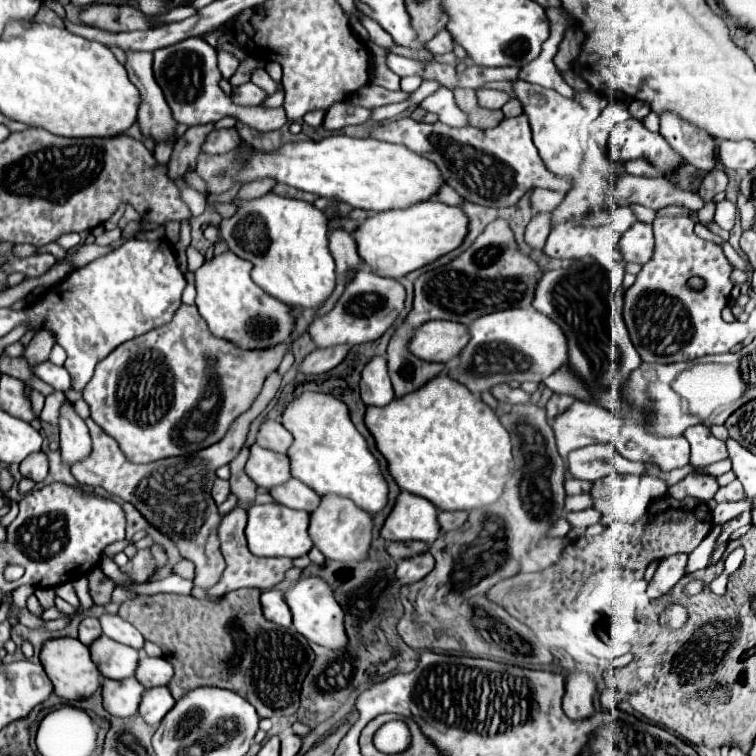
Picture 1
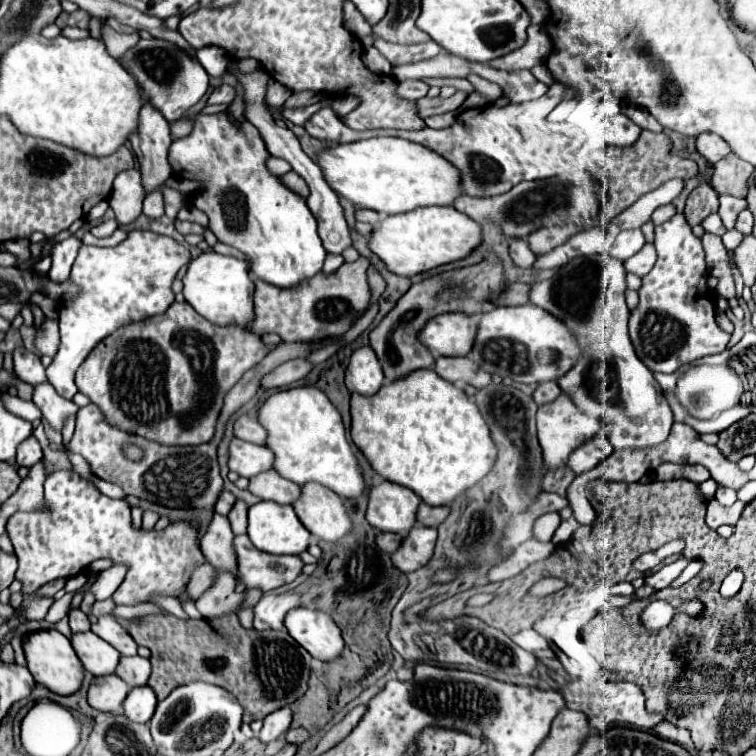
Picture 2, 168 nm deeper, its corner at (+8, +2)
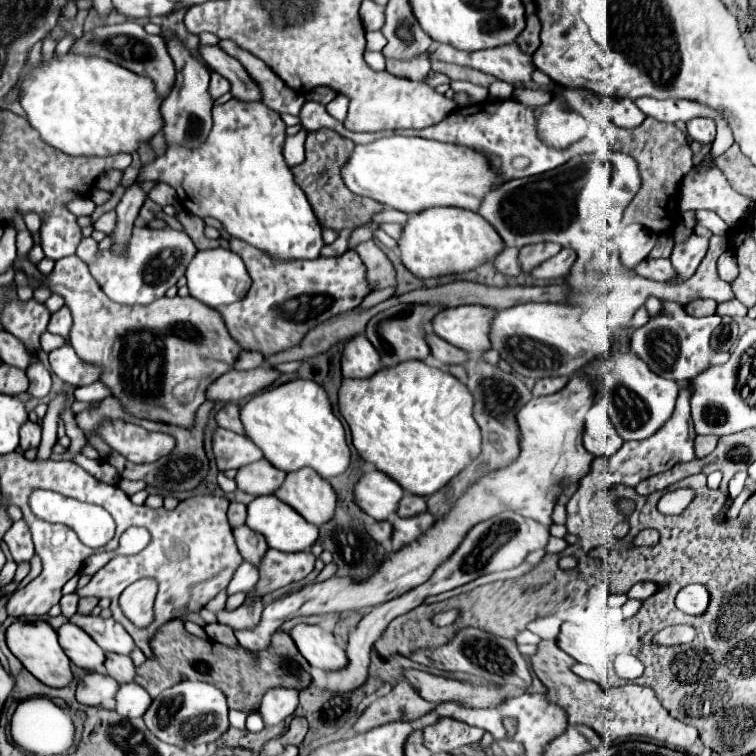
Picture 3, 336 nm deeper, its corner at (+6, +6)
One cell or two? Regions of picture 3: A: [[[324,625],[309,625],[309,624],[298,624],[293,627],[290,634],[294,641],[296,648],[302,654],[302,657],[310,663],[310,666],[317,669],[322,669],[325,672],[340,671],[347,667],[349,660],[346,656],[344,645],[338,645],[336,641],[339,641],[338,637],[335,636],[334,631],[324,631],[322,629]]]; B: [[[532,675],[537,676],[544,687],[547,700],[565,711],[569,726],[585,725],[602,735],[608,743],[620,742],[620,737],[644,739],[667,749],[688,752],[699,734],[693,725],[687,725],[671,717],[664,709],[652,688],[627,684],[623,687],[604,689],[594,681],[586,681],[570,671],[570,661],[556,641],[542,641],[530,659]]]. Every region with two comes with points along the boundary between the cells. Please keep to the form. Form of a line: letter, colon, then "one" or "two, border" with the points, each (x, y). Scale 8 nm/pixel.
A: one
B: one

